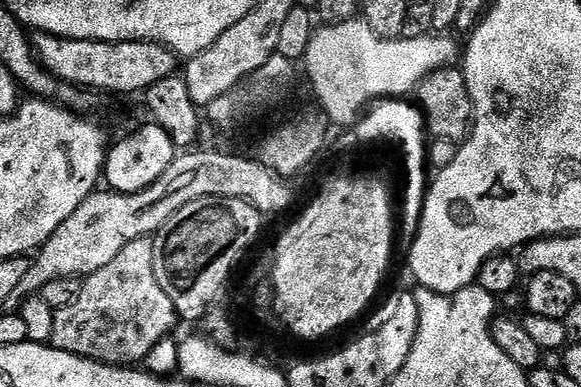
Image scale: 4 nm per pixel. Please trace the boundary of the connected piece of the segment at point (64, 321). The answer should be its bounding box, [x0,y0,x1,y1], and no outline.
[52,237,176,365]

